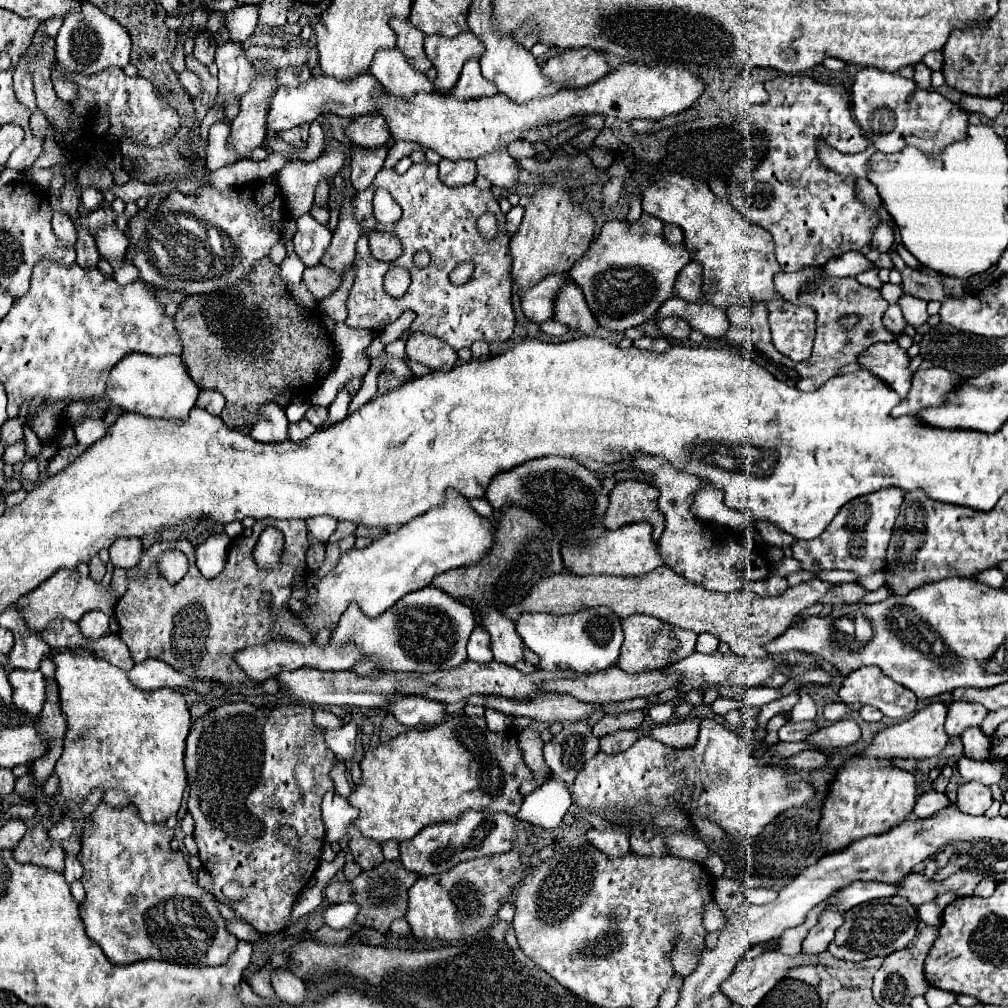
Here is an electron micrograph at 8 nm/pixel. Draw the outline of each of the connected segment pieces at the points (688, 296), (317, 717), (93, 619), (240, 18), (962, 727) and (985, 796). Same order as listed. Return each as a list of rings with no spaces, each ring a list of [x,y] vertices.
[[[695,260],[689,262],[679,272],[679,278],[677,278],[677,296],[679,298],[683,298],[687,302],[701,302],[701,298],[703,298],[701,272],[703,272],[703,266],[699,262],[695,262]]]
[[[315,708],[315,712],[313,712],[313,722],[319,728],[339,728],[341,726],[341,720],[335,714],[319,710],[319,708]]]
[[[87,612],[81,620],[79,620],[79,628],[81,632],[91,638],[91,640],[97,640],[101,636],[105,636],[107,628],[109,628],[109,618],[103,614],[103,612]]]
[[[237,6],[227,14],[227,30],[231,42],[243,44],[257,26],[257,6]]]
[[[953,702],[947,712],[945,732],[949,738],[959,738],[967,728],[981,726],[985,720],[987,710],[981,708],[981,704],[969,704],[969,702]]]
[[[967,782],[967,784],[959,786],[955,806],[965,814],[981,816],[991,806],[991,802],[993,802],[993,798],[991,798],[989,786],[981,784],[981,782]]]

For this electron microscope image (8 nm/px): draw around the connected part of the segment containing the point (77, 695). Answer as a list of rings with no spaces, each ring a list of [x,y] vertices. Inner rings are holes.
[[[61,652],[51,656],[57,666],[55,680],[59,684],[61,708],[67,718],[67,734],[63,754],[57,760],[55,772],[59,774],[59,798],[67,808],[79,806],[93,788],[121,788],[125,790],[133,806],[137,806],[145,822],[165,822],[171,814],[177,814],[187,786],[187,774],[183,768],[185,738],[189,734],[189,706],[185,696],[179,690],[159,688],[159,690],[141,690],[129,682],[127,672],[109,664],[107,660],[93,654],[75,654]],[[85,730],[87,736],[77,740],[77,732]]]

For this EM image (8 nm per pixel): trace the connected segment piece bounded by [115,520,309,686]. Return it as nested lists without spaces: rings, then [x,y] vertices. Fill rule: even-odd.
[[[257,520],[249,538],[239,536],[231,542],[223,572],[207,580],[195,566],[195,548],[191,542],[167,540],[153,544],[143,552],[141,564],[129,570],[129,574],[137,574],[137,578],[129,580],[129,588],[115,608],[121,626],[119,636],[127,644],[133,662],[157,658],[197,678],[223,680],[227,686],[253,686],[237,664],[233,664],[233,654],[249,646],[267,644],[269,640],[283,640],[283,636],[271,634],[271,610],[287,608],[293,574],[297,566],[305,562],[307,548],[305,520]],[[267,526],[275,526],[285,534],[281,566],[275,570],[259,568],[253,558],[253,548]],[[169,550],[181,550],[189,560],[189,572],[177,584],[167,582],[157,566],[159,558]],[[263,592],[271,596],[271,606],[263,604]]]

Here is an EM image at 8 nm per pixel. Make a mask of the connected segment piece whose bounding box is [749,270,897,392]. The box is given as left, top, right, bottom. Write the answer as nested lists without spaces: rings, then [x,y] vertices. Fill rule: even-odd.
[[[801,270],[801,272],[779,272],[775,274],[775,292],[787,300],[787,302],[793,302],[793,304],[807,304],[815,310],[817,314],[817,330],[815,330],[815,344],[813,344],[813,352],[811,352],[811,358],[803,360],[803,362],[795,362],[787,356],[783,356],[781,352],[775,350],[773,342],[771,342],[771,332],[769,332],[769,324],[767,324],[767,316],[769,316],[769,310],[765,308],[765,302],[757,302],[751,310],[751,334],[749,334],[749,340],[751,344],[755,344],[761,352],[765,352],[773,362],[777,364],[783,364],[787,368],[793,368],[797,374],[799,374],[799,380],[797,380],[797,388],[803,390],[803,392],[811,392],[811,390],[817,390],[821,384],[825,384],[829,378],[837,376],[839,370],[851,362],[857,362],[859,356],[873,344],[877,342],[893,342],[897,336],[887,330],[881,322],[883,318],[883,312],[887,310],[887,302],[883,300],[881,292],[875,290],[875,288],[869,288],[869,286],[863,286],[859,284],[855,278],[831,278],[831,280],[825,280],[813,294],[799,294],[799,288],[803,284],[803,280],[811,276],[809,270]],[[845,314],[859,314],[861,320],[859,320],[859,326],[855,330],[841,330],[837,326],[837,318],[839,316],[845,316]]]

